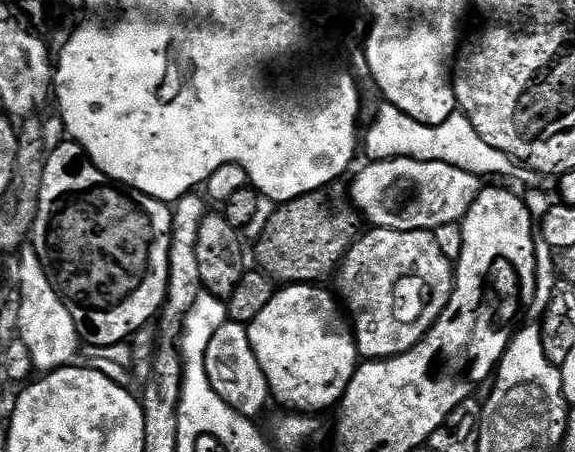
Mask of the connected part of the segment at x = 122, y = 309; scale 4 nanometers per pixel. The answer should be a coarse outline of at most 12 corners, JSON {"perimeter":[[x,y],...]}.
{"perimeter":[[75,140],[47,153],[33,250],[80,337],[160,315],[172,209]]}

